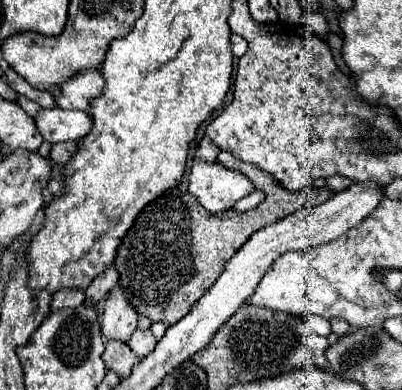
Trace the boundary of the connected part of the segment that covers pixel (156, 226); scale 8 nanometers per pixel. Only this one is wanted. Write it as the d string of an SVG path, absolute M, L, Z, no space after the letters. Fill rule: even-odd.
M271 178L267 198L257 208L247 212L227 210L221 214L211 214L197 202L193 194L173 188L151 202L125 234L115 258L119 288L129 296L129 302L137 314L147 316L153 322L173 326L187 316L191 306L215 284L225 262L239 250L239 246L243 246L243 242L247 242L251 234L289 216L291 212L323 204L331 196L331 190L315 186L291 194Z

